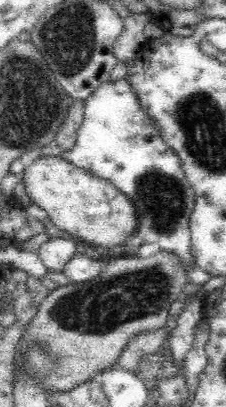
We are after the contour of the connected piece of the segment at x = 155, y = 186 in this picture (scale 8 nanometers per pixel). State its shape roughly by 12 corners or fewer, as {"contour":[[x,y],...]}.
{"contour":[[129,80],[84,104],[70,151],[137,211],[139,245],[177,256],[192,285],[196,195]]}

